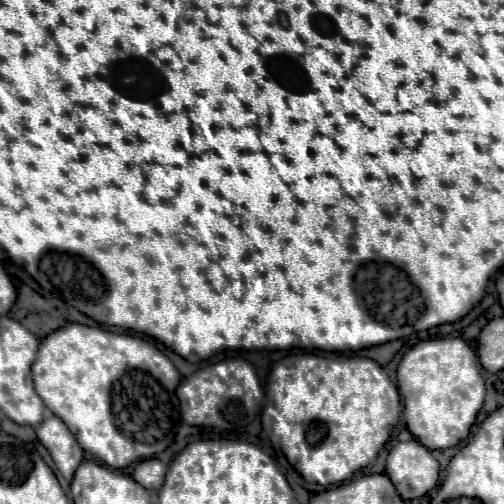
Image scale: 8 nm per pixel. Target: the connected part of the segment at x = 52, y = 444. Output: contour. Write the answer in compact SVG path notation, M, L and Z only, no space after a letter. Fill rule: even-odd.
M52 416L38 426L36 434L38 440L48 448L58 472L70 482L76 468L84 460L84 450L80 444L76 444L72 432L68 432L66 424L58 416Z

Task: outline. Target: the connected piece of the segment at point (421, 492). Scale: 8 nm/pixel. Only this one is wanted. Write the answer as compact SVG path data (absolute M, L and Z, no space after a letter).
M420 442L396 444L386 460L386 476L404 500L426 496L438 484L438 460Z

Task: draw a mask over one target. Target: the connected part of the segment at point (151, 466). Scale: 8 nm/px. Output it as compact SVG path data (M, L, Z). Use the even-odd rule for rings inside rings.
M148 458L134 468L132 478L148 490L158 490L164 484L164 474L166 474L166 464L160 462L158 458Z

